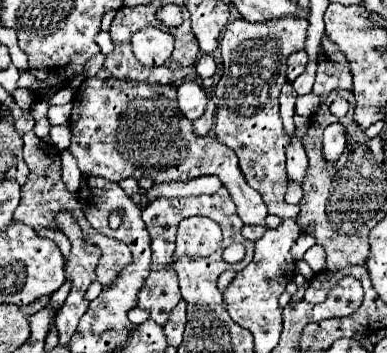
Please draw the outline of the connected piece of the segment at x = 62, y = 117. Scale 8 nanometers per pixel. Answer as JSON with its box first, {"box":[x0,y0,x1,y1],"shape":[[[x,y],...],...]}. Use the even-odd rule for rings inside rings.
{"box":[49,103,71,125],"shape":[[[71,103],[49,107],[49,123],[51,125],[67,125],[69,123],[69,113],[71,113]]]}

